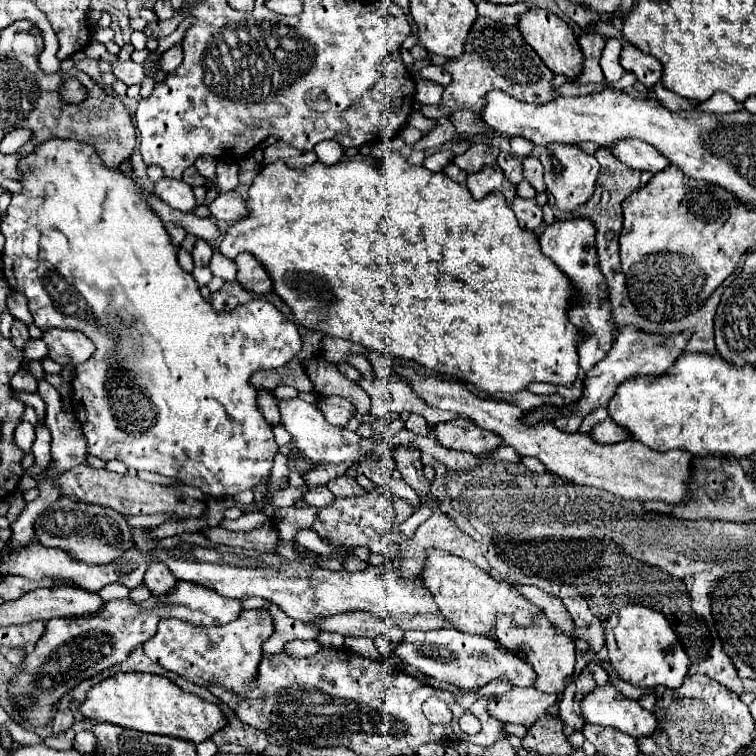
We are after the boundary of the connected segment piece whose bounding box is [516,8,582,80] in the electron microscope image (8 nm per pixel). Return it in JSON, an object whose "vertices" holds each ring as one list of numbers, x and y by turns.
{"vertices":[[530,8,528,12,518,16,518,30,522,32,524,40,536,50,536,54,544,60,544,64,548,64,550,70,554,70,554,74,564,74,570,80,576,78,576,74,580,72,580,60,582,60,582,50,578,46,578,38,574,34,574,30,556,14,548,12,548,10,538,10,538,8]]}

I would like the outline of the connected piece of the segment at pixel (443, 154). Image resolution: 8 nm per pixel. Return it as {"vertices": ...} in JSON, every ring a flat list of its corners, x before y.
{"vertices":[[440,150,440,152,432,154,432,156,428,156,428,158,424,160,424,166,426,166,428,170,432,170,432,172,440,172,440,168,448,166,448,164,452,162,452,158,454,158,454,152,452,152,452,150]]}

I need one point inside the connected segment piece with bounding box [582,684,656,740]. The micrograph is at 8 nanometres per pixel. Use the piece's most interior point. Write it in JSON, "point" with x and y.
{"point":[606,706]}

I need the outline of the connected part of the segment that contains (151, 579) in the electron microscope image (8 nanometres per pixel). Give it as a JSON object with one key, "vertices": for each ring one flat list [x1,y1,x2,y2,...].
{"vertices":[[152,560,148,564,146,576,144,576,144,586,154,594,166,594,172,586,176,584,176,576,172,574,172,570,168,570,168,566,160,560]]}

